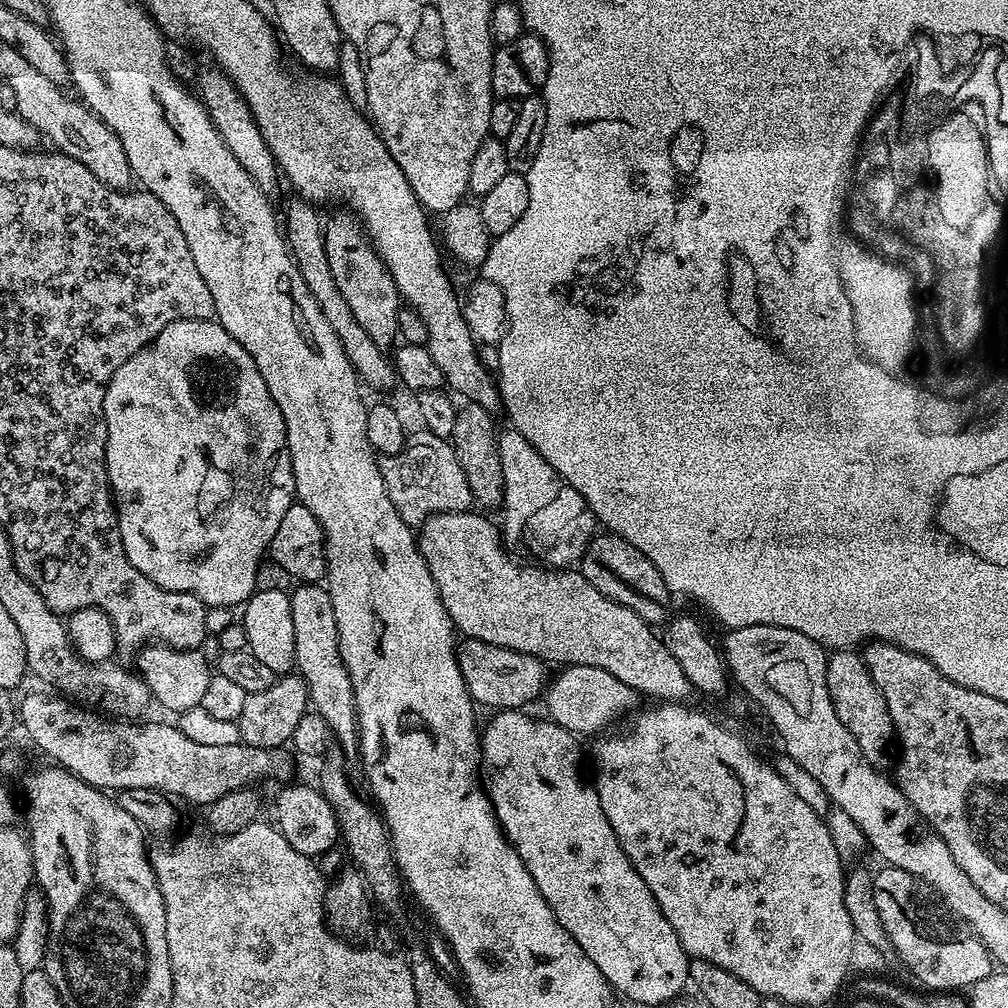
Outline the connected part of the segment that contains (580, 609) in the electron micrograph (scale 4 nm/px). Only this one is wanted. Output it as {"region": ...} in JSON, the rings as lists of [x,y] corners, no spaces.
{"region":[[[469,510],[467,512],[439,512],[424,521],[418,528],[420,553],[430,570],[430,574],[434,578],[434,582],[438,586],[438,594],[442,598],[442,606],[446,606],[452,623],[456,626],[457,633],[463,634],[470,640],[490,642],[494,646],[502,646],[510,650],[518,650],[522,654],[537,656],[538,659],[552,666],[567,666],[569,664],[598,666],[602,670],[614,674],[614,678],[618,678],[618,682],[626,682],[626,686],[630,686],[641,697],[653,696],[653,701],[656,702],[684,702],[689,699],[688,695],[693,695],[694,689],[689,678],[686,678],[686,674],[682,672],[677,659],[674,658],[664,644],[661,633],[653,625],[645,622],[638,614],[634,614],[634,610],[630,610],[626,606],[622,606],[618,602],[606,598],[606,594],[602,594],[602,590],[594,590],[594,586],[590,586],[590,582],[586,582],[586,578],[579,570],[557,570],[555,567],[547,566],[537,566],[538,568],[535,568],[532,564],[515,564],[512,561],[511,554],[507,552],[509,549],[502,539],[501,529],[496,524],[492,525],[486,517],[479,516],[476,512],[480,513],[476,510]]]}

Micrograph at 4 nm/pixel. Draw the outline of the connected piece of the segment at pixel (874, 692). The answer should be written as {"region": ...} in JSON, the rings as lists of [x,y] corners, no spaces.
{"region":[[[836,650],[829,655],[828,689],[842,726],[854,734],[864,757],[872,765],[880,766],[888,756],[888,747],[894,744],[890,710],[886,706],[886,698],[882,698],[882,690],[874,686],[874,678],[859,651]]]}

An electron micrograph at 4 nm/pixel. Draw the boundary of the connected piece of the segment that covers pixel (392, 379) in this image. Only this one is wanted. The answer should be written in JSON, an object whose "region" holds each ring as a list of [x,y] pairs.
{"region":[[[292,198],[292,201],[282,212],[282,231],[288,242],[288,251],[292,253],[292,260],[298,266],[298,274],[302,274],[302,282],[314,294],[314,302],[326,314],[326,322],[330,322],[330,327],[334,334],[338,334],[338,342],[342,342],[342,350],[346,350],[346,358],[350,358],[350,366],[357,374],[361,385],[373,388],[376,392],[388,392],[392,387],[397,387],[398,377],[393,359],[386,355],[385,349],[379,348],[358,326],[358,318],[354,318],[354,310],[350,310],[346,298],[338,290],[338,285],[334,283],[334,274],[330,274],[330,261],[326,259],[326,242],[324,241],[324,224],[322,216],[316,213],[317,208],[313,203],[303,198]]]}

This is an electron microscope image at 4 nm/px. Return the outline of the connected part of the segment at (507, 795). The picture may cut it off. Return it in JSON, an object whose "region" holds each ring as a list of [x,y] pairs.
{"region":[[[524,710],[497,711],[493,715],[496,717],[488,725],[483,725],[480,738],[482,783],[484,791],[490,798],[500,828],[504,832],[504,837],[512,843],[514,850],[518,850],[518,858],[522,858],[526,870],[530,870],[530,878],[534,878],[534,886],[538,886],[538,890],[542,890],[542,898],[546,898],[550,910],[554,910],[554,918],[558,918],[558,922],[562,922],[562,926],[566,926],[566,930],[574,938],[574,942],[578,942],[578,946],[582,946],[582,950],[586,950],[586,958],[590,958],[590,962],[594,962],[594,966],[598,966],[598,970],[602,970],[606,982],[612,985],[621,997],[627,998],[629,1001],[632,999],[636,1004],[669,1003],[668,1005],[671,1005],[683,993],[680,991],[683,990],[684,984],[689,983],[688,962],[690,957],[685,952],[682,942],[678,942],[678,934],[674,934],[674,926],[670,926],[670,922],[666,922],[666,914],[662,914],[654,894],[650,894],[646,882],[642,882],[642,874],[638,874],[638,870],[634,870],[630,858],[626,858],[610,822],[606,822],[606,814],[602,814],[602,802],[598,802],[595,787],[589,781],[588,784],[584,781],[584,772],[580,769],[580,748],[576,745],[577,737],[547,718],[535,720],[534,717],[527,716],[528,714]]]}

